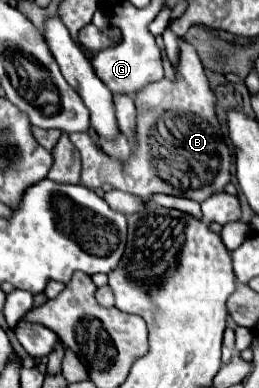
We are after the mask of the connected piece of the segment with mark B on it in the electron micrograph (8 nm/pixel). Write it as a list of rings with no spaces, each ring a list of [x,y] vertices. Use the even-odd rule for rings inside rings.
[[[179,39],[175,79],[163,77],[161,81],[145,85],[135,95],[135,107],[139,113],[135,129],[139,145],[127,161],[119,161],[101,151],[89,133],[69,133],[71,143],[81,153],[81,183],[85,187],[111,185],[113,189],[137,195],[143,205],[149,205],[155,193],[187,197],[201,203],[205,197],[225,189],[231,179],[231,157],[215,115],[215,95],[191,43]]]

